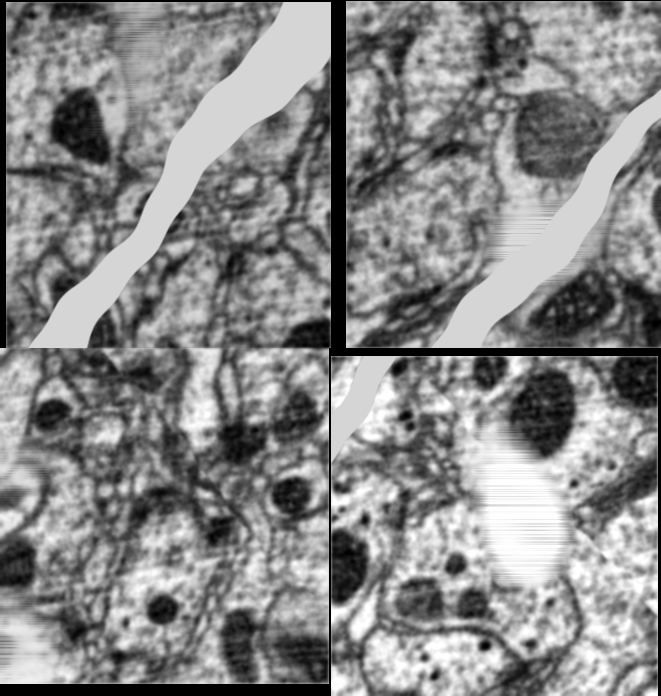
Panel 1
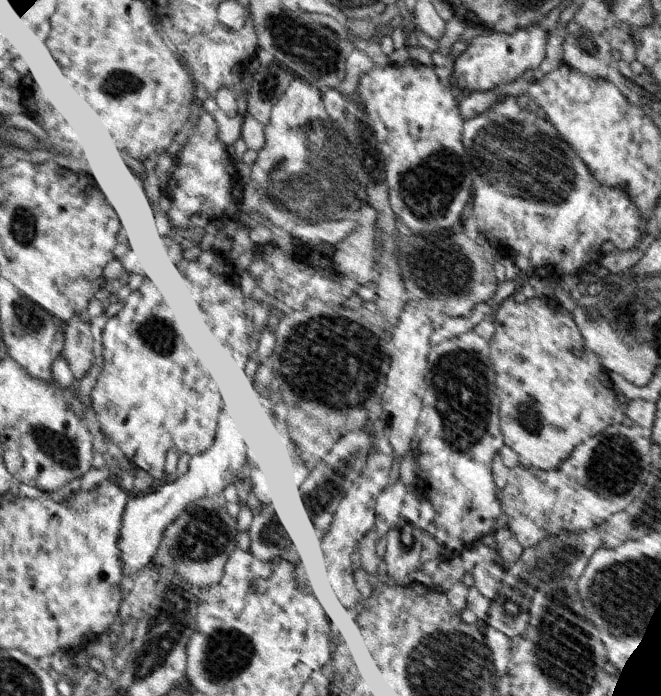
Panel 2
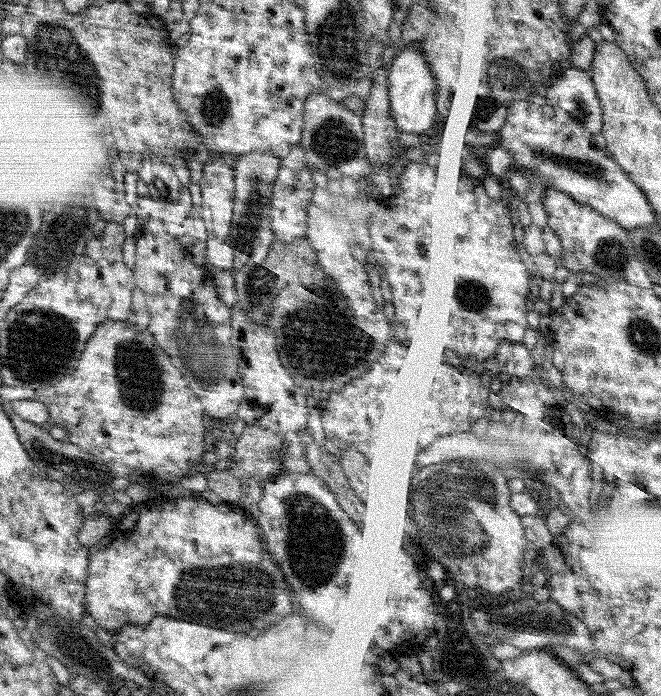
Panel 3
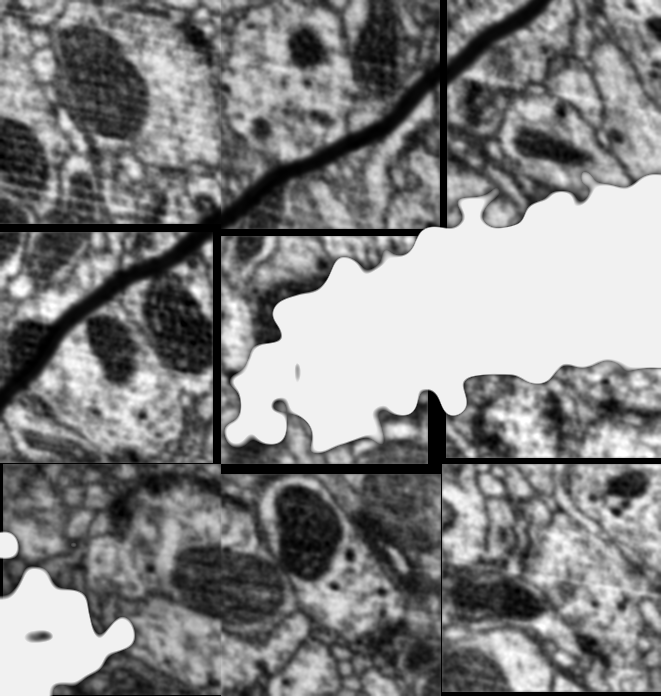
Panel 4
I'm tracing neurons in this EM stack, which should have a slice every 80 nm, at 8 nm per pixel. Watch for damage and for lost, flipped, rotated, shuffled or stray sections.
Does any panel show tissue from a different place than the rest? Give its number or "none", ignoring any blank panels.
none

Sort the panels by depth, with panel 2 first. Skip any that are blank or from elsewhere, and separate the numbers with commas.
2, 4, 3, 1

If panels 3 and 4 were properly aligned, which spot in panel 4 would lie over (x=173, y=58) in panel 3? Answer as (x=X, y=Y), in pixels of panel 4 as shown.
(x=216, y=75)

